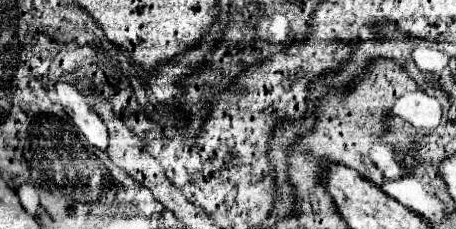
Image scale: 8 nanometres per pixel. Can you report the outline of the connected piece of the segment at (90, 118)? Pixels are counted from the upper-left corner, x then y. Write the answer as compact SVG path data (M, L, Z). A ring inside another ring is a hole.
M56 82L54 88L56 88L56 94L58 94L62 108L74 120L76 128L88 138L88 142L98 148L106 148L108 146L106 124L102 122L98 112L94 112L90 108L90 104L82 96L82 92L78 92L78 88L74 88L68 82Z

